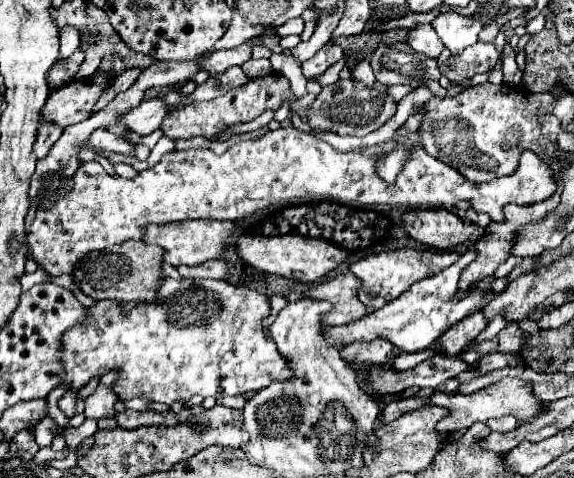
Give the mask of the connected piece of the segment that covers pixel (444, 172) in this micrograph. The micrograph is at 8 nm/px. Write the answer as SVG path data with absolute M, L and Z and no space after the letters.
M294 127L288 129L276 129L262 135L258 141L242 141L228 149L224 155L216 155L210 149L188 149L188 151L172 151L164 155L154 167L144 169L138 173L136 179L122 179L122 177L110 177L102 165L98 163L82 163L78 173L74 175L74 189L66 201L58 201L52 209L36 211L36 219L30 225L30 231L26 233L26 243L32 249L32 257L38 265L42 265L52 275L72 275L76 265L90 253L108 249L112 245L120 245L124 241L142 241L146 227L156 223L174 223L174 221L186 221L186 219L218 219L218 221L238 221L244 217L250 217L256 211L270 209L286 209L292 205L302 205L310 201L336 201L344 205L390 205L390 207L424 207L424 209L452 209L458 201L472 201L472 207L476 211L488 213L492 221L504 221L502 207L506 203L516 205L534 205L538 201L544 201L554 195L556 191L556 171L544 163L536 153L526 151L520 157L518 171L514 175L506 175L500 179L492 179L490 183L470 183L464 179L456 169L450 165L430 157L424 149L412 151L408 163L404 163L398 179L394 185L388 185L380 177L376 177L374 169L374 157L390 151L390 141L374 145L360 153L340 153L328 143L308 135L300 133Z

